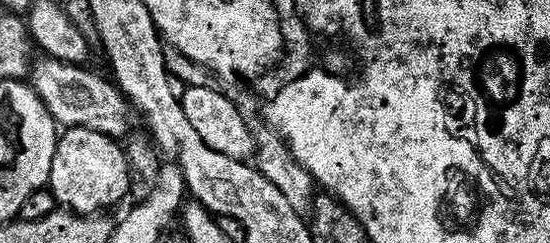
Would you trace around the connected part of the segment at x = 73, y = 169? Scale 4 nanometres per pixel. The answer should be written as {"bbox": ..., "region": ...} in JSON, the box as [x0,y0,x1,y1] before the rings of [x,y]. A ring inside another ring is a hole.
{"bbox":[48,126,130,216],"region":[[[77,126],[65,129],[59,135],[56,144],[48,186],[56,197],[57,203],[74,214],[96,216],[101,212],[108,212],[111,206],[116,206],[123,198],[125,200],[129,197],[130,172],[127,168],[123,145],[117,139],[106,136],[102,132],[94,132]]]}

